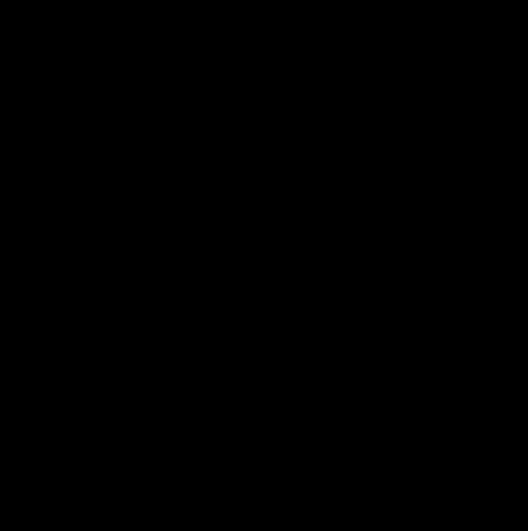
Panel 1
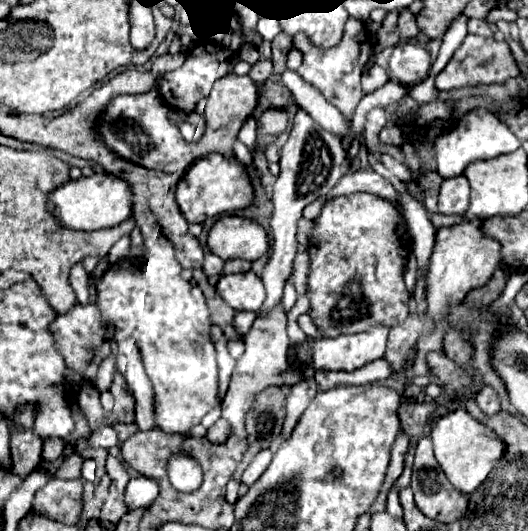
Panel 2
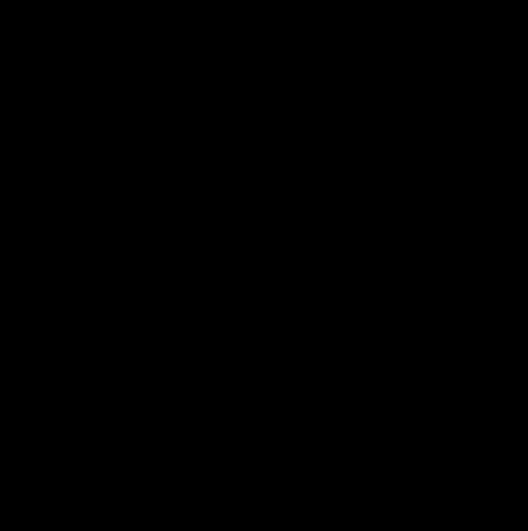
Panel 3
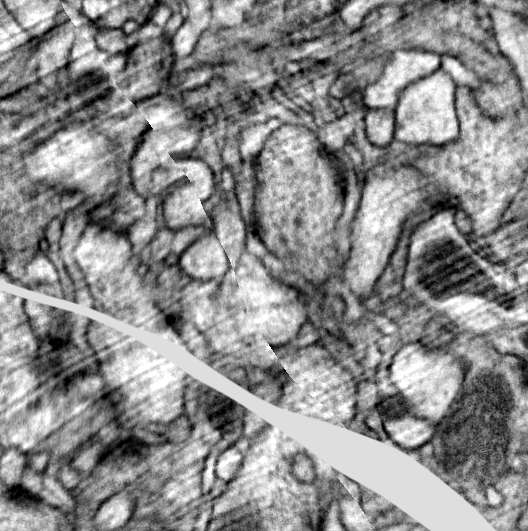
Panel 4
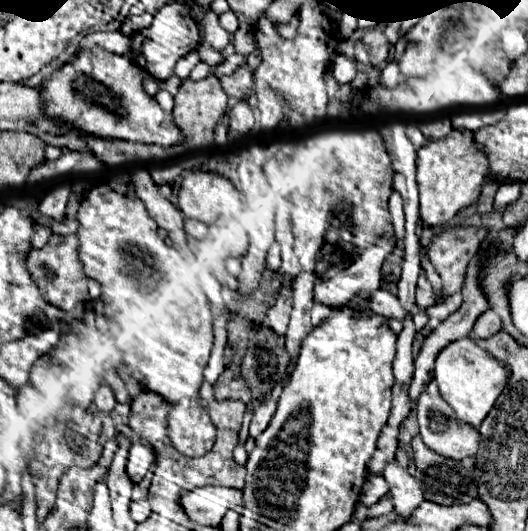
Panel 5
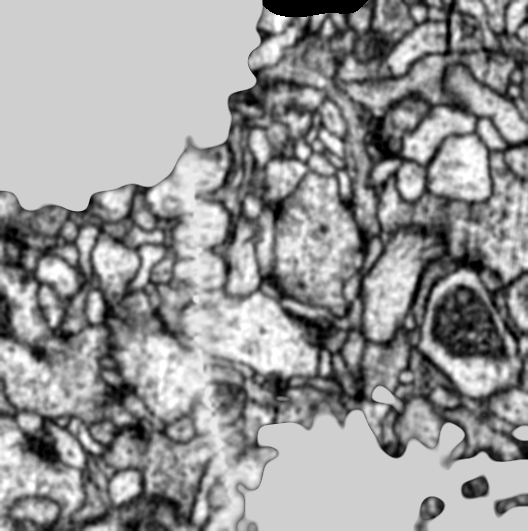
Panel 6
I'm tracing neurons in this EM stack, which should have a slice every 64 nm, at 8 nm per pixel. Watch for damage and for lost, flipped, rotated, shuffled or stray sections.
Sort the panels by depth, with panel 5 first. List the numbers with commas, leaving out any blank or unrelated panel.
5, 2, 4, 6

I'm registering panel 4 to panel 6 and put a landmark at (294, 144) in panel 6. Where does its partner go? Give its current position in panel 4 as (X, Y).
(262, 100)

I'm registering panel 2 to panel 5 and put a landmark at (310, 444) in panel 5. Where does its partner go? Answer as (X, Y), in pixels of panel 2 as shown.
(303, 498)

